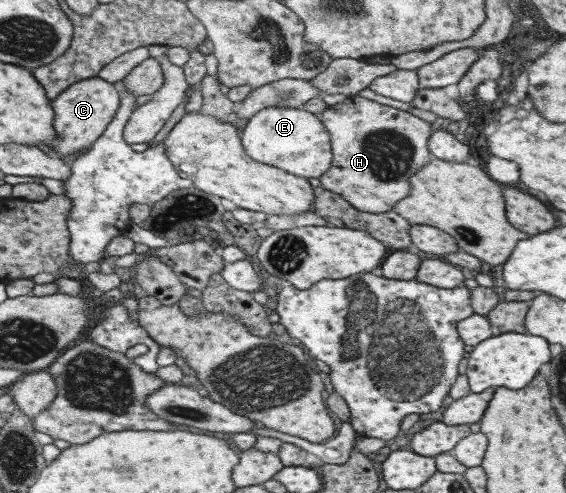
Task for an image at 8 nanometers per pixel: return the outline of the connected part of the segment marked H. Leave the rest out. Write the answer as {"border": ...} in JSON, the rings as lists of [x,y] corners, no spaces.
{"border":[[[357,94],[346,96],[341,102],[326,106],[319,120],[328,133],[332,155],[330,168],[317,177],[319,187],[330,194],[337,194],[359,212],[379,214],[391,211],[393,205],[407,197],[410,192],[407,178],[413,176],[431,158],[427,147],[432,132],[430,124],[407,111],[375,103]]]}

